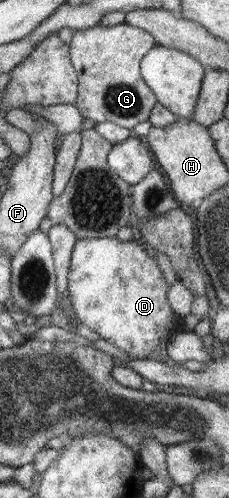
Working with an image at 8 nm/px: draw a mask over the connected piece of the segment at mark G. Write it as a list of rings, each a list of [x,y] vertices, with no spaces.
[[[126,23],[106,28],[97,24],[74,31],[68,47],[70,63],[77,75],[74,105],[80,115],[96,124],[112,122],[131,131],[136,123],[146,121],[157,101],[141,78],[139,63],[155,44],[152,35]]]

